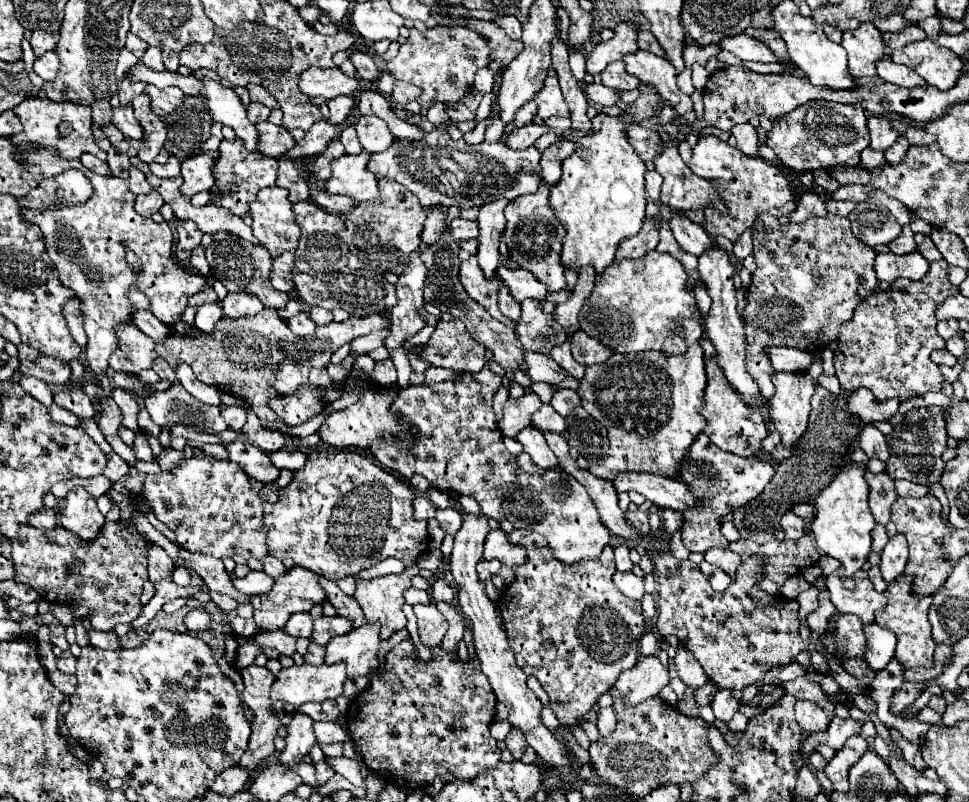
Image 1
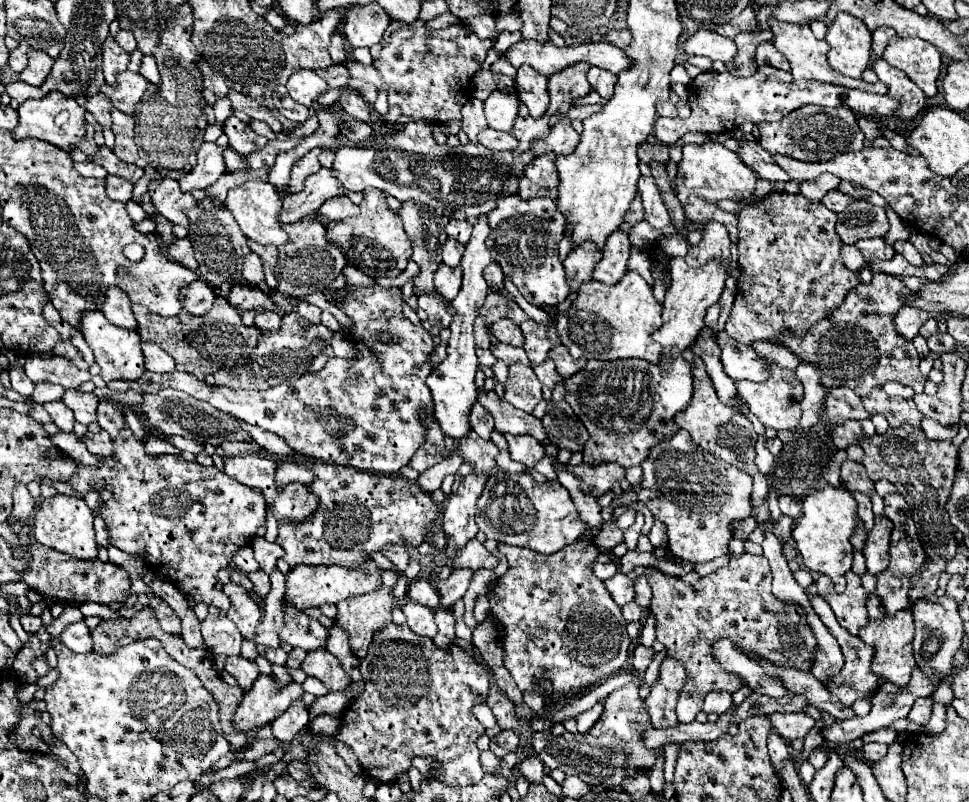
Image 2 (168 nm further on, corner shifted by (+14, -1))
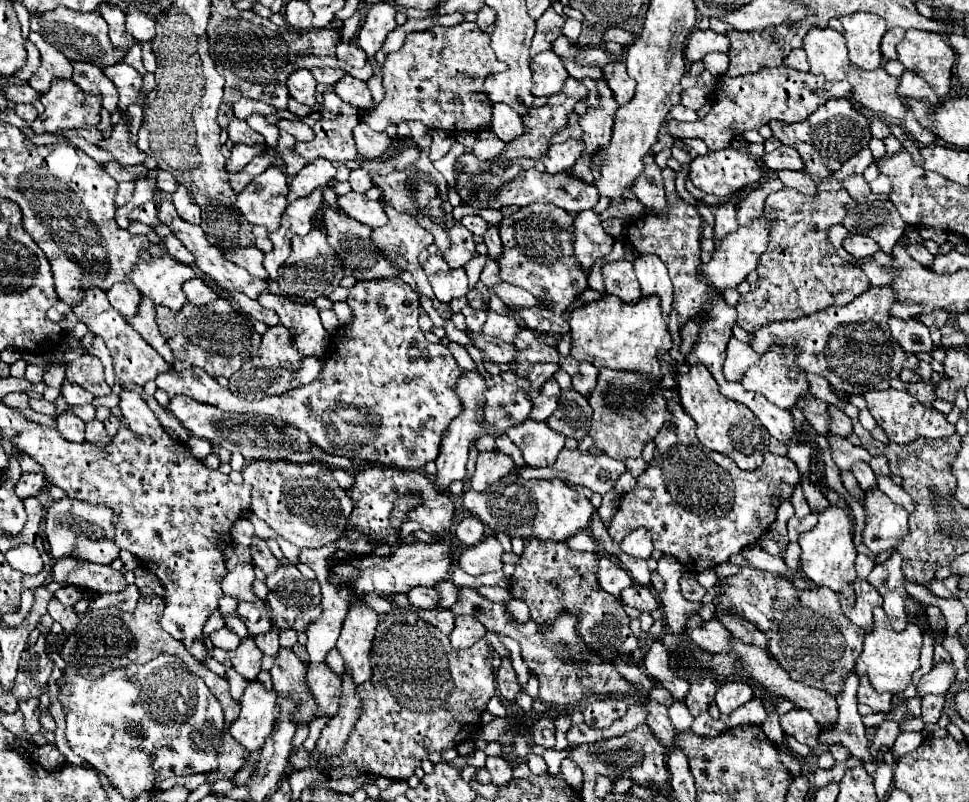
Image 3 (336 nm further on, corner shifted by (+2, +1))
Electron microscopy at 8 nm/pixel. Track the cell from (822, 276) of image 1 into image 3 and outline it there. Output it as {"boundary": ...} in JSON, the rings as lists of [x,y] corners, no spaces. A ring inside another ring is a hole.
{"boundary":[[[782,188],[768,196],[764,210],[774,214],[776,222],[770,232],[768,248],[758,260],[758,280],[752,284],[748,294],[740,296],[736,306],[736,324],[740,328],[752,332],[770,322],[796,320],[836,304],[846,306],[870,288],[868,276],[858,266],[850,266],[840,260],[826,236],[826,230],[840,224],[848,208],[856,204],[858,202],[846,190],[818,192],[818,196],[810,198],[798,194],[798,190]]]}

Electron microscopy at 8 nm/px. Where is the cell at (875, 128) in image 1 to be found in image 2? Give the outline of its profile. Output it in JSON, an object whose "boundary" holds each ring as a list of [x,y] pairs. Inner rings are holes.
{"boundary":[[[860,118],[860,120],[858,120],[858,126],[860,126],[860,130],[864,132],[866,140],[874,140],[874,138],[878,138],[878,136],[880,136],[880,128],[878,128],[878,124],[876,124],[874,120]]]}

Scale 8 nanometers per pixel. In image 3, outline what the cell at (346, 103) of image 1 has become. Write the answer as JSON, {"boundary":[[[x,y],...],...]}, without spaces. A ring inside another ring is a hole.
{"boundary":[[[278,120],[276,126],[280,130],[284,130],[284,132],[288,132],[288,134],[292,134],[300,142],[308,142],[308,140],[314,138],[312,128],[308,124],[304,124],[302,120],[294,120],[294,122],[290,122],[290,120]]]}

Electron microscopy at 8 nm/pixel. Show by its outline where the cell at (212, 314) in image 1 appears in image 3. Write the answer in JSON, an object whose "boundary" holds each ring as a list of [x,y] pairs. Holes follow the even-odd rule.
{"boundary":[[[192,278],[192,280],[184,282],[184,292],[186,292],[188,300],[190,300],[192,304],[196,304],[196,306],[210,304],[210,302],[214,302],[214,300],[218,298],[216,290],[214,290],[208,282],[204,282],[204,280],[200,280],[200,278]]]}

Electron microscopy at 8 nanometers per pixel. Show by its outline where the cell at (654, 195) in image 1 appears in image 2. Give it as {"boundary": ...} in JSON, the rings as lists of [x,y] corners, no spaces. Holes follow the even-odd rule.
{"boundary":[[[636,194],[634,202],[632,202],[632,208],[630,212],[626,214],[626,222],[640,222],[642,220],[642,200],[640,200],[640,194]]]}

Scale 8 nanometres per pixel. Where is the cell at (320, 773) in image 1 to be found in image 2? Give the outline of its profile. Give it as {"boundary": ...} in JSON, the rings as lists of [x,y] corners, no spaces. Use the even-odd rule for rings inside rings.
{"boundary":[[[292,760],[290,764],[288,764],[288,774],[290,776],[294,776],[294,780],[306,780],[308,776],[312,776],[310,772],[308,772],[308,764],[304,762],[304,760]]]}

